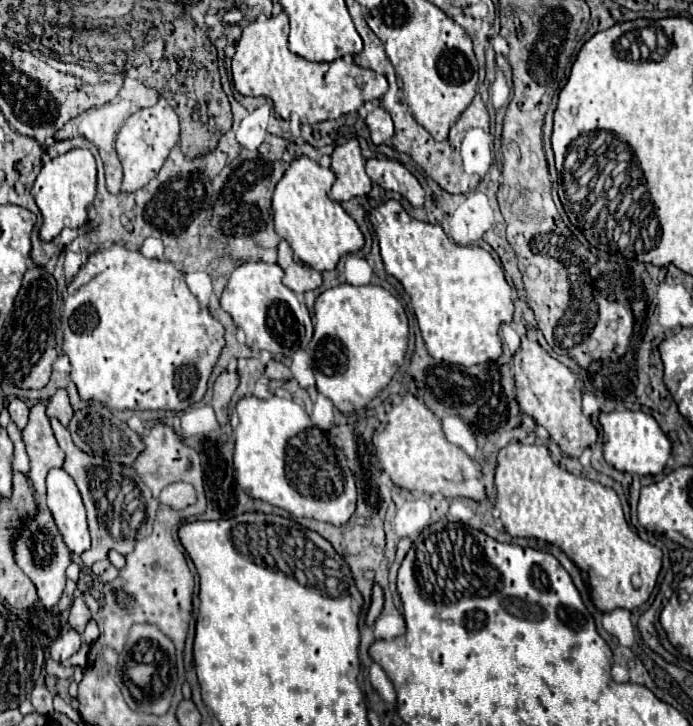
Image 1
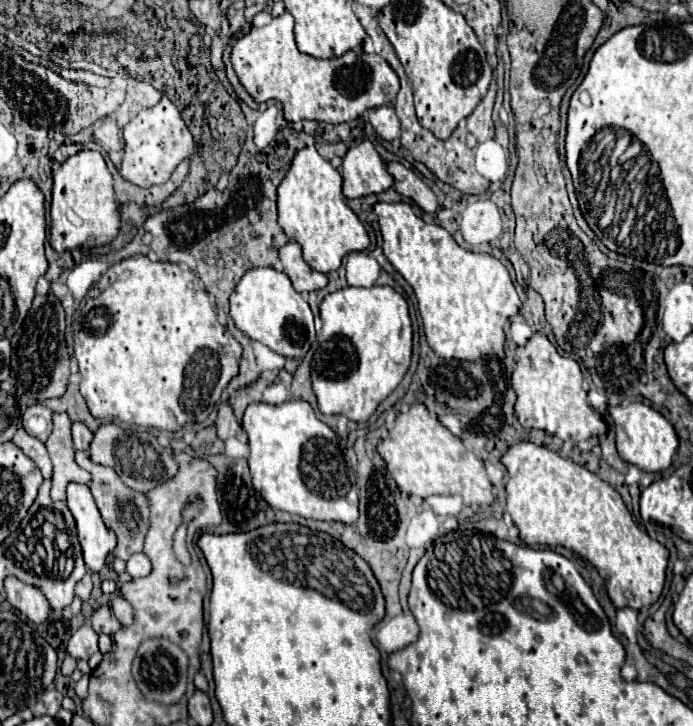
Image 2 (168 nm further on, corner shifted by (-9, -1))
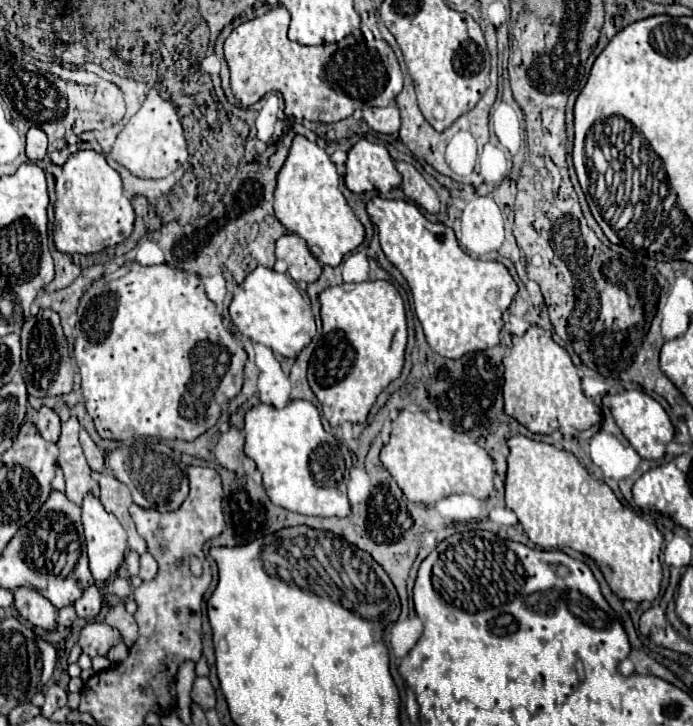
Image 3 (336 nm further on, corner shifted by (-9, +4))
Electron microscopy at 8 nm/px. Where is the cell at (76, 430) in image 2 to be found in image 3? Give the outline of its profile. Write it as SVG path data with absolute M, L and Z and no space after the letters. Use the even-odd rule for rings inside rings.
M84 428L80 430L80 442L82 442L82 448L84 448L84 454L86 454L90 468L94 472L104 472L104 452L92 442L92 438L88 436L88 432Z

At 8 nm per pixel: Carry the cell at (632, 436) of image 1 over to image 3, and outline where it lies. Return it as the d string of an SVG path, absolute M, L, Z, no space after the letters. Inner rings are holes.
M624 390L622 394L614 394L606 398L608 408L612 410L612 416L616 424L620 426L622 434L628 438L628 442L640 452L642 458L646 460L658 460L666 452L666 444L674 438L674 428L672 422L666 414L666 410L646 392L642 390Z

